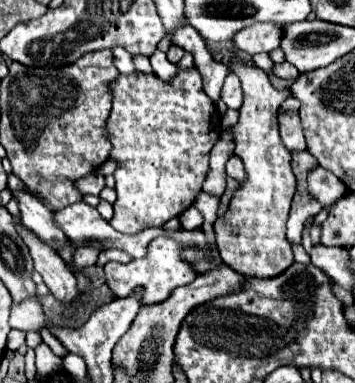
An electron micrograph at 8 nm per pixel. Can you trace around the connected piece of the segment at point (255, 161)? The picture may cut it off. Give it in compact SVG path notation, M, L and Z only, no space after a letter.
M234 61L232 71L236 71L242 81L244 103L240 107L238 123L226 131L236 135L236 155L244 161L246 181L230 199L228 211L214 221L214 235L228 267L244 277L266 279L284 273L294 263L292 247L286 241L286 221L296 189L296 177L290 167L292 157L284 149L276 129L278 107L282 101L292 97L292 93L290 89L274 89L268 75L258 67L246 67Z

